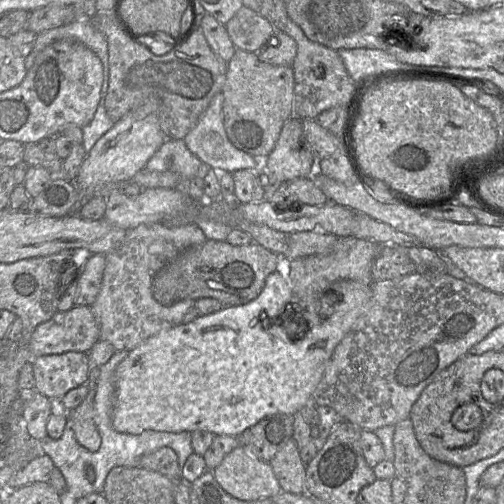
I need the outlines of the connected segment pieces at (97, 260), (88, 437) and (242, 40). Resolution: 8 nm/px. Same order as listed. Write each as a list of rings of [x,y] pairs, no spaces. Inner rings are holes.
[[[92,254],[85,258],[75,293],[75,306],[91,306],[94,303],[101,288],[105,265],[103,254]]]
[[[94,391],[72,411],[68,411],[68,420],[77,441],[89,451],[95,452],[101,444],[101,437],[94,422]]]
[[[246,6],[240,8],[225,27],[236,48],[254,53],[268,44],[276,30],[266,18]]]

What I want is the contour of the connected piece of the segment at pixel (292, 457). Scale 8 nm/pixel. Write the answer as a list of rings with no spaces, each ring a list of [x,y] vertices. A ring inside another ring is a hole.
[[[294,438],[269,462],[282,491],[306,494],[306,465],[302,463]]]

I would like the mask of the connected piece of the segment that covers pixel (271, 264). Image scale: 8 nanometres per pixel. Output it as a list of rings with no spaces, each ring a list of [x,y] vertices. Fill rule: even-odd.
[[[206,240],[202,245],[185,250],[159,271],[152,282],[152,294],[163,306],[201,298],[214,298],[224,307],[240,306],[256,299],[268,275],[284,265],[281,256],[255,242],[234,246],[226,241]]]

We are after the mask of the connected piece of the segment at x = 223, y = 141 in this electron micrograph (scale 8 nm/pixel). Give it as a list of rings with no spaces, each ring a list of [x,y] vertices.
[[[222,91],[214,95],[196,126],[184,137],[184,142],[196,157],[220,173],[234,173],[243,169],[253,170],[257,163],[255,156],[236,148],[227,137],[222,117],[223,101]]]

